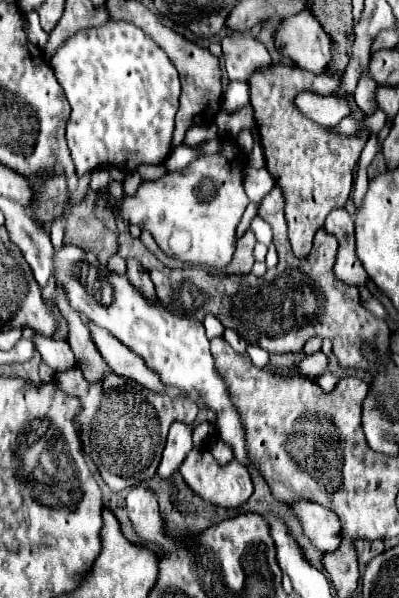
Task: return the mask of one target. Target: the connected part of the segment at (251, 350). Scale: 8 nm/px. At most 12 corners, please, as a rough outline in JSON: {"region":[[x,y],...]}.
{"region":[[255,346],[247,348],[247,356],[259,368],[269,362],[269,352]]}

